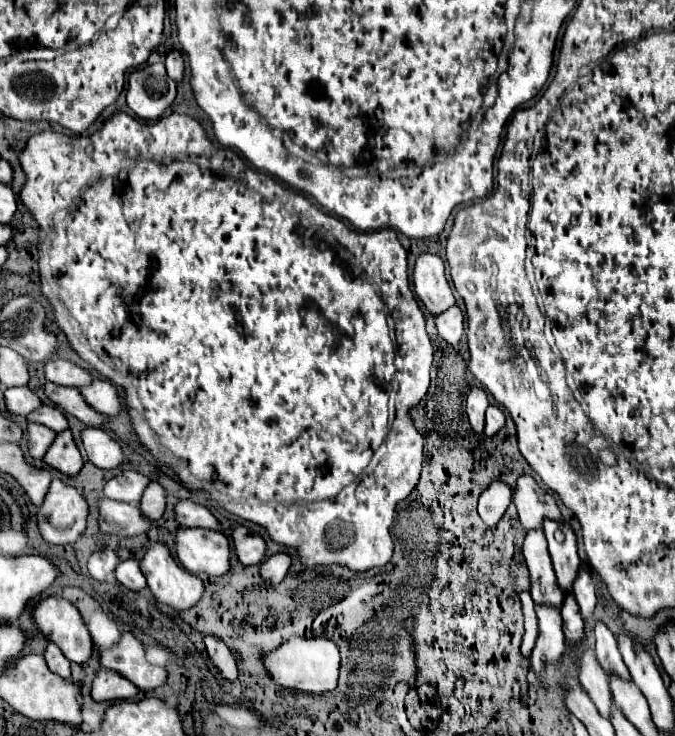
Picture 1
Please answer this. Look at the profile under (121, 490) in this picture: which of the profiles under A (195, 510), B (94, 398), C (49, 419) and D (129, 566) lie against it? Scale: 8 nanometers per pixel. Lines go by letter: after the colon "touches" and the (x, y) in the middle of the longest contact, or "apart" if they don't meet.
A: apart
B: apart
C: apart
D: apart

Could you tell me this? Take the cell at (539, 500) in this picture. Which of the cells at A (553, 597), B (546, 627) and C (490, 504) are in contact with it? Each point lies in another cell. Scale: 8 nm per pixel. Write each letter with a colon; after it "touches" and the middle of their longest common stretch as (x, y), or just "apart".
A: touches (533, 528)
B: apart
C: touches (511, 495)

